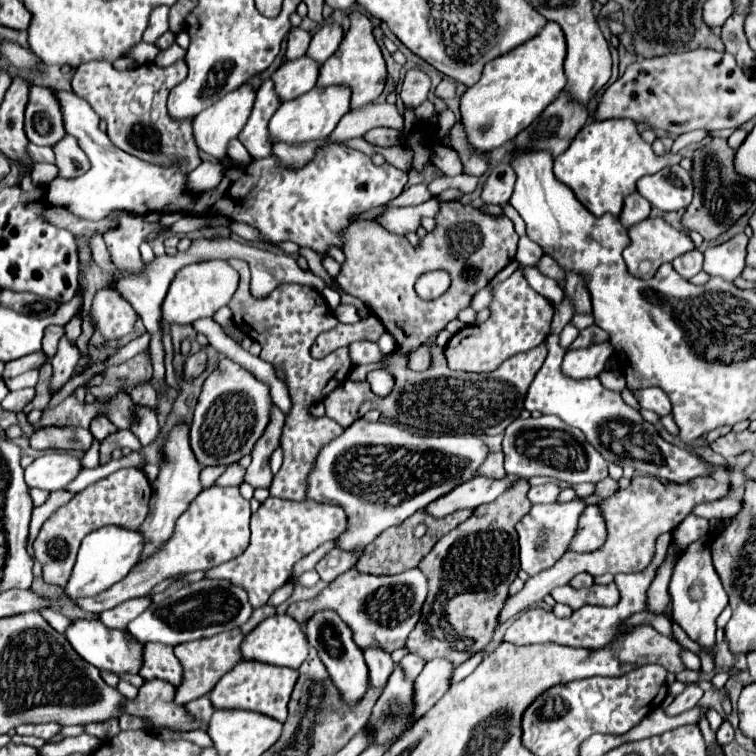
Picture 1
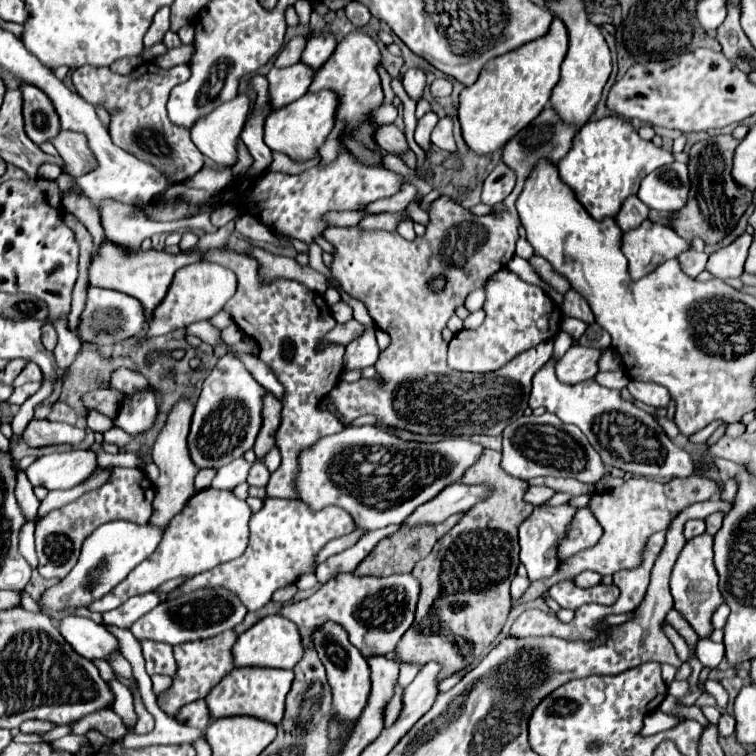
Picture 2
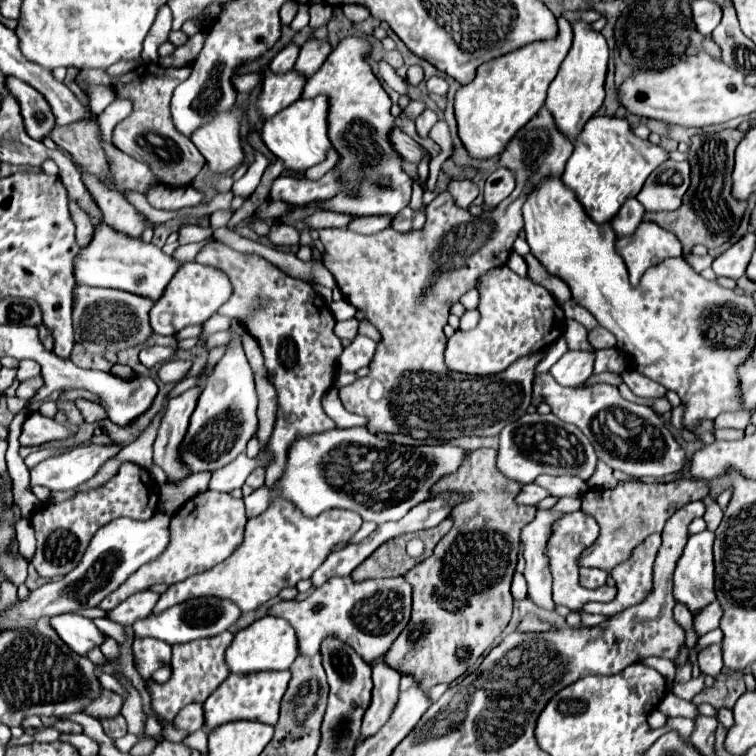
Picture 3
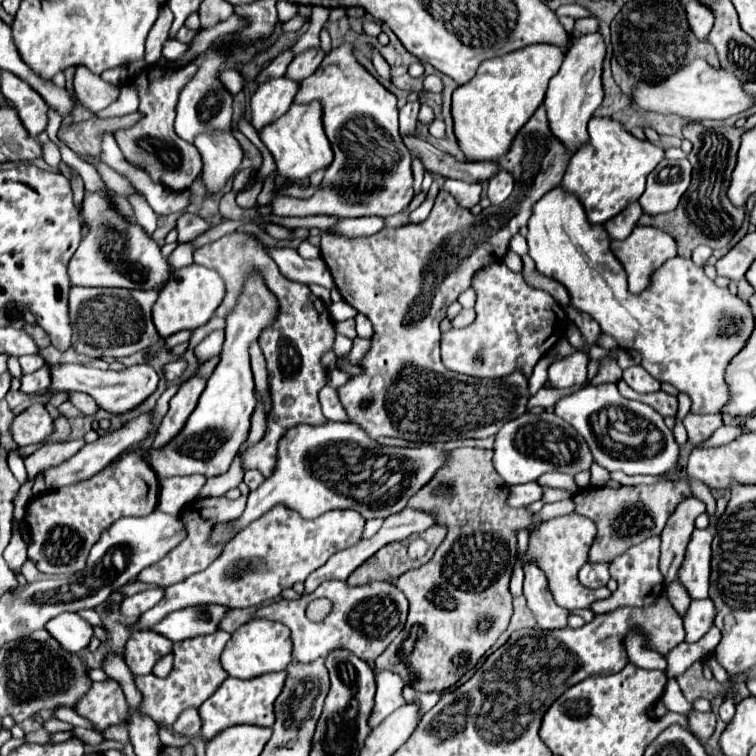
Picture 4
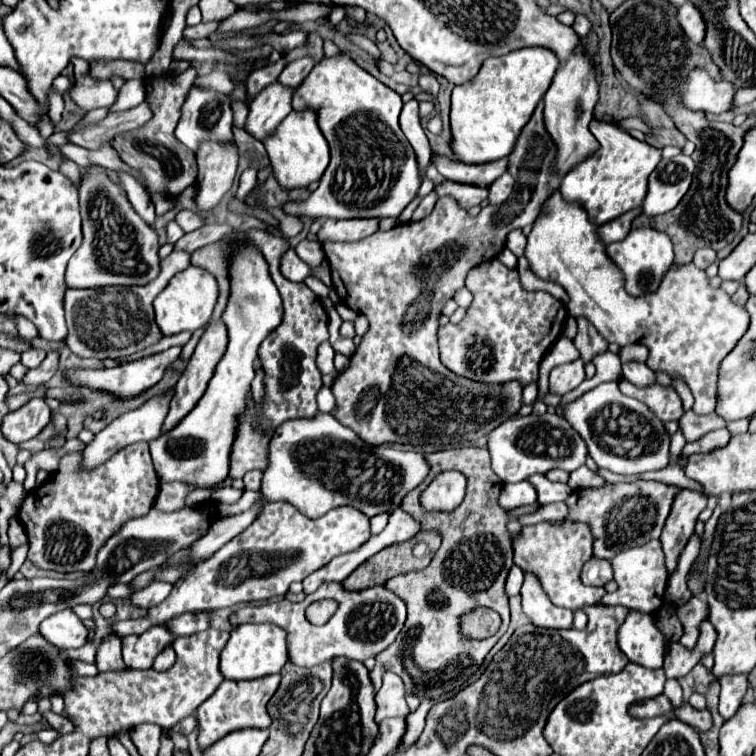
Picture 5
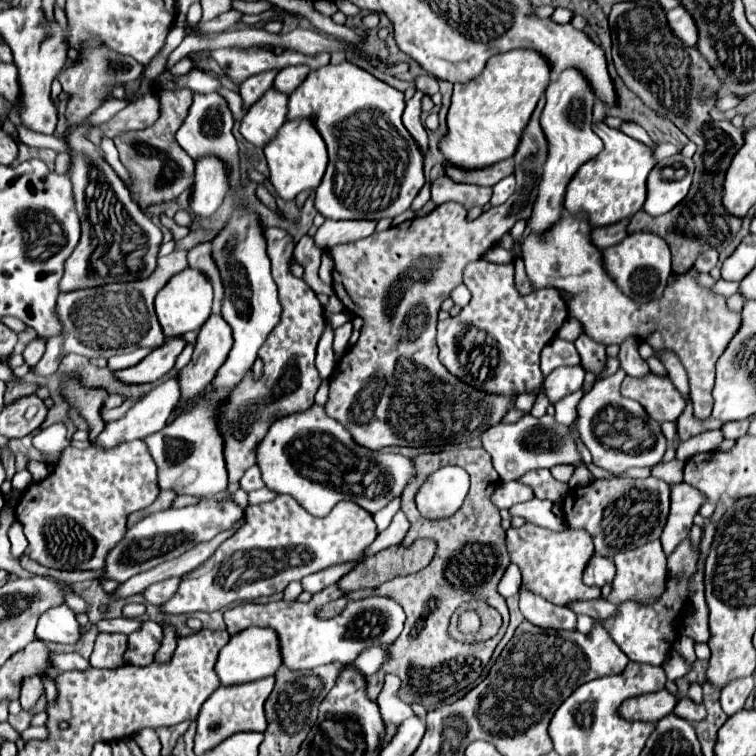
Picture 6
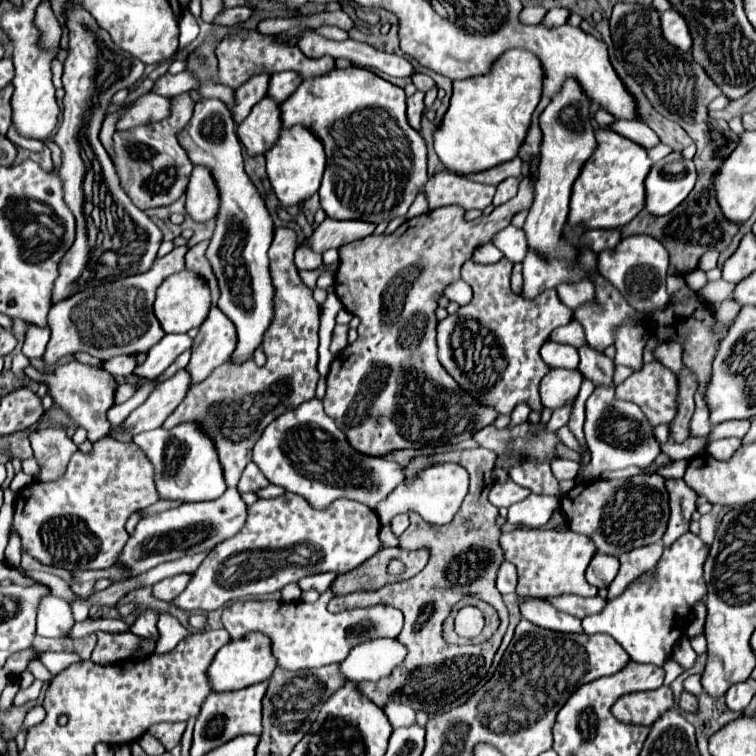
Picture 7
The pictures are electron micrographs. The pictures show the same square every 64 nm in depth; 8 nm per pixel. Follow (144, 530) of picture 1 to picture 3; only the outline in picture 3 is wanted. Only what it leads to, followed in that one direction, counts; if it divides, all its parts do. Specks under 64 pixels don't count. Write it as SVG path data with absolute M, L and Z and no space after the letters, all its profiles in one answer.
M196 386L168 400L168 410L158 428L158 436L154 442L154 464L158 464L166 472L168 482L180 482L192 474L180 460L180 444L188 430L188 422L196 408L198 396L200 388Z

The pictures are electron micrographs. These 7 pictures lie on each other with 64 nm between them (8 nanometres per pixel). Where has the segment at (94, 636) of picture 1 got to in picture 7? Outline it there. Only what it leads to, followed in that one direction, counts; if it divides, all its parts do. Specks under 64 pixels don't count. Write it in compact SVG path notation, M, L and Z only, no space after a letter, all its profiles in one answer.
M46 596L46 600L40 602L38 608L38 626L36 634L44 638L66 638L70 634L70 628L74 626L70 604L56 598Z

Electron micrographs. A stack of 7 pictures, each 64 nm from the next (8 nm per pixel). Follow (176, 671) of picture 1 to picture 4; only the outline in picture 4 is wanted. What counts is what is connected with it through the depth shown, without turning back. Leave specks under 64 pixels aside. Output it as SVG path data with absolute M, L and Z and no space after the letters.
M134 632L126 644L126 664L134 676L150 674L154 664L172 652L172 642L164 640L164 636L156 636L156 632Z

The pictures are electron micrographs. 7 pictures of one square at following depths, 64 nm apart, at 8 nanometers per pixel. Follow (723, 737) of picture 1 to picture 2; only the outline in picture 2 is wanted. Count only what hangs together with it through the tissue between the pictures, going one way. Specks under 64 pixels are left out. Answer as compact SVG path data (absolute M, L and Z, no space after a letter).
M722 714L720 722L718 722L718 734L720 736L732 736L734 734L734 718L728 716L728 714Z

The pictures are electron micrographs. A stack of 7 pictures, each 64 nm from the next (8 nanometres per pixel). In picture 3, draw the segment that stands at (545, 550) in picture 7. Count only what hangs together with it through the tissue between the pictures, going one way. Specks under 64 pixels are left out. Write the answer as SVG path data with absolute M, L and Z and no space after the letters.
M572 512L566 514L560 524L556 524L554 534L552 534L552 542L548 542L548 558L552 564L552 574L554 574L554 602L562 604L570 610L580 610L586 602L610 602L616 596L616 588L612 586L600 586L596 590L586 590L578 584L578 556L580 552L584 552L588 546L594 544L594 540L598 538L600 528L596 524L596 520L592 516L586 516L584 512Z

